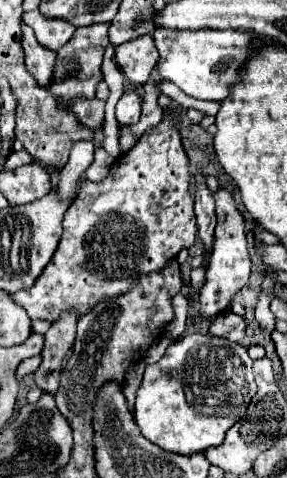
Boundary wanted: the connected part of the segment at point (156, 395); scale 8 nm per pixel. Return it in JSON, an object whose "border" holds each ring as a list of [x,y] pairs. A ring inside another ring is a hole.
{"border":[[[195,333],[195,335],[185,335],[181,337],[177,343],[173,343],[167,353],[155,363],[155,365],[147,365],[145,369],[145,377],[141,381],[141,387],[137,389],[137,399],[135,399],[135,407],[133,407],[133,419],[135,423],[139,425],[141,433],[155,445],[159,445],[161,449],[165,451],[171,451],[171,453],[181,453],[181,455],[191,455],[191,453],[203,453],[205,449],[213,447],[213,445],[219,445],[223,439],[225,439],[225,433],[229,427],[233,427],[247,411],[253,395],[255,395],[255,379],[253,379],[253,371],[251,371],[251,357],[247,355],[247,347],[239,345],[239,343],[233,343],[229,339],[219,339],[219,337],[211,337],[211,335],[201,335],[201,333]]]}

